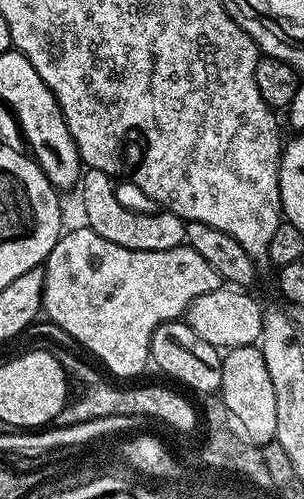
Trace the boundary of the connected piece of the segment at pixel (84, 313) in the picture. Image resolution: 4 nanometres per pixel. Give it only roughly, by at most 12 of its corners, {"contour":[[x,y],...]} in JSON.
{"contour":[[87,224],[48,253],[43,313],[106,369],[206,292],[187,244],[142,252]]}

